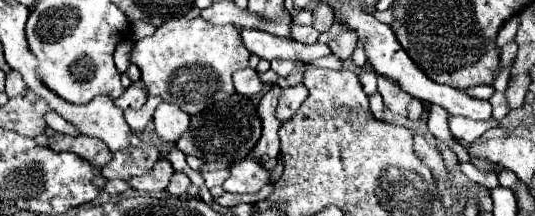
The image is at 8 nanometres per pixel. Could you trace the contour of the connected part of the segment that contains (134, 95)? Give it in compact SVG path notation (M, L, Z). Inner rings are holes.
M133 82L125 92L123 96L117 98L117 106L127 110L127 108L141 108L147 100L147 92L143 90L143 82Z

